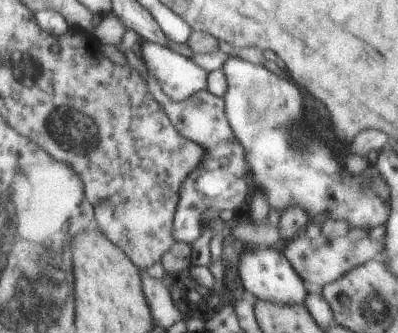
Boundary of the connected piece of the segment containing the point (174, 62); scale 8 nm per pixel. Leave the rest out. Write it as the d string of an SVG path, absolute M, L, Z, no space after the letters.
M143 40L141 42L142 60L144 61L148 74L155 76L163 88L163 92L173 98L175 102L183 102L191 98L193 94L207 90L207 78L209 73L199 68L193 59L175 52L171 47L161 46L155 42Z

